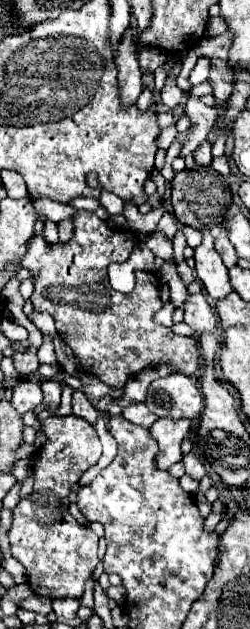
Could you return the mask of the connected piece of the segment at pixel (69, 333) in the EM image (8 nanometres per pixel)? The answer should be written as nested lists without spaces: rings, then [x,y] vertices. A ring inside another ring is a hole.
[[[78,210],[78,213],[73,217],[73,222],[74,227],[76,227],[76,231],[74,231],[74,243],[68,241],[68,243],[56,243],[56,245],[50,245],[50,243],[44,239],[44,235],[40,233],[40,235],[34,235],[34,237],[28,241],[28,249],[26,249],[24,257],[20,259],[20,261],[22,261],[20,265],[26,267],[26,269],[32,273],[30,279],[32,279],[32,283],[34,283],[34,293],[32,293],[30,301],[32,301],[32,305],[34,305],[34,311],[38,311],[38,313],[48,311],[48,313],[54,317],[54,323],[56,323],[56,329],[58,329],[60,337],[62,337],[62,341],[72,349],[72,353],[74,353],[74,357],[78,359],[82,371],[100,377],[110,389],[122,389],[124,383],[130,379],[132,373],[138,373],[138,371],[142,371],[144,367],[156,367],[156,365],[160,365],[160,363],[170,365],[174,373],[192,375],[192,373],[198,369],[198,363],[200,363],[200,351],[198,351],[196,337],[180,337],[180,335],[176,335],[172,329],[166,329],[166,327],[162,327],[162,325],[158,325],[158,323],[154,321],[156,311],[162,307],[162,299],[160,299],[160,291],[158,291],[158,287],[160,287],[160,279],[158,279],[158,275],[154,275],[154,273],[146,273],[146,271],[138,271],[138,277],[136,277],[136,289],[134,289],[132,293],[128,293],[128,295],[114,291],[114,289],[110,287],[110,283],[108,283],[108,273],[106,273],[108,265],[114,263],[114,261],[126,261],[128,255],[130,255],[130,251],[136,247],[136,239],[134,239],[130,233],[124,233],[124,231],[120,231],[120,229],[108,225],[106,221],[98,219],[96,213],[88,213],[88,211],[85,210]]]

